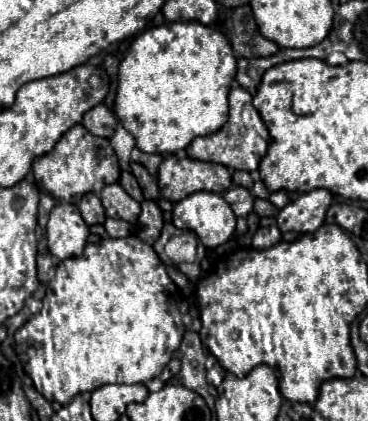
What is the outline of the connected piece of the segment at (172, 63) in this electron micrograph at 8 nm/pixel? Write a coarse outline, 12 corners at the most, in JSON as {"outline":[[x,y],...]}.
{"outline":[[199,21],[135,37],[115,115],[171,155],[227,123],[237,57]]}

